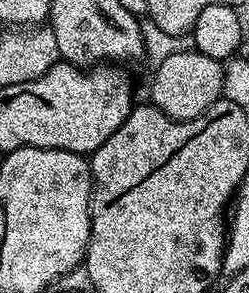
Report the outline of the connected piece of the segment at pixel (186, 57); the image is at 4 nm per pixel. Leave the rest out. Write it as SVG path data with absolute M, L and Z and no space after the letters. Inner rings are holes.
M196 49L173 51L167 61L156 64L153 84L149 87L152 106L157 107L169 119L194 119L222 98L225 89L225 68L222 60L212 59Z

